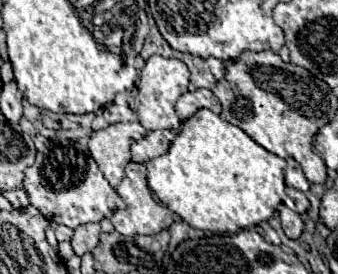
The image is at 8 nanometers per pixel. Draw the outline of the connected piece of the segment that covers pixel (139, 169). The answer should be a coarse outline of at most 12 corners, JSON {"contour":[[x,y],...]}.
{"contour":[[126,165],[116,193],[126,211],[110,221],[122,235],[154,235],[174,213],[154,201],[146,167]]}

